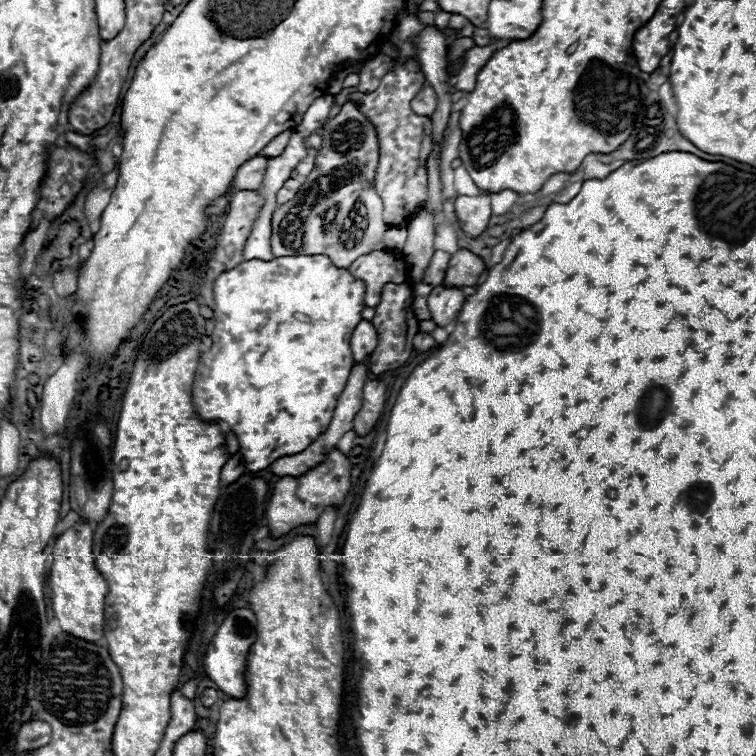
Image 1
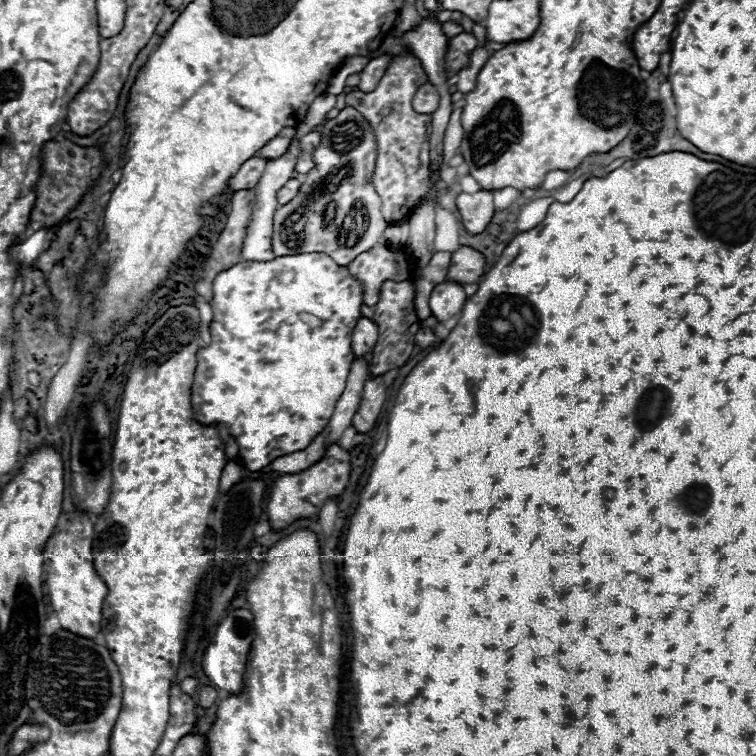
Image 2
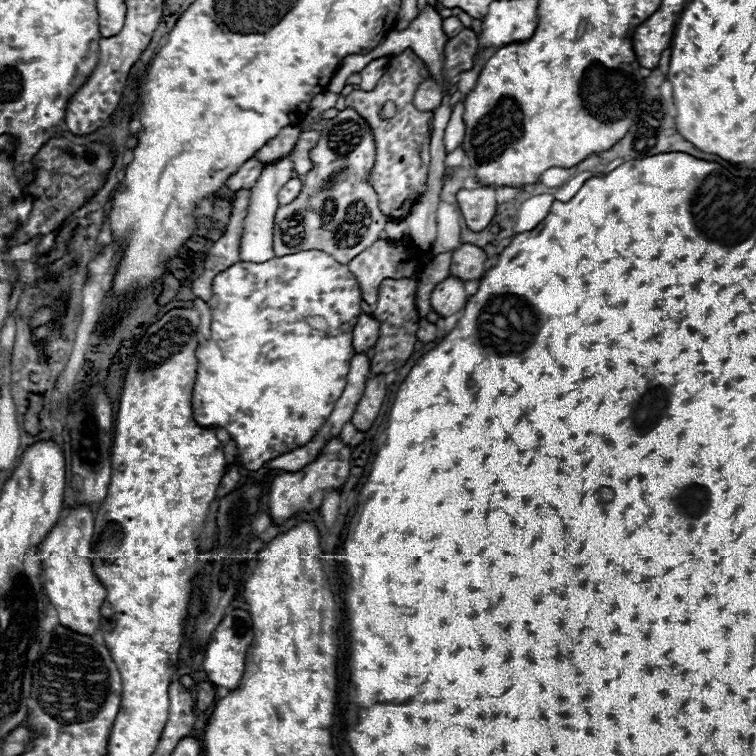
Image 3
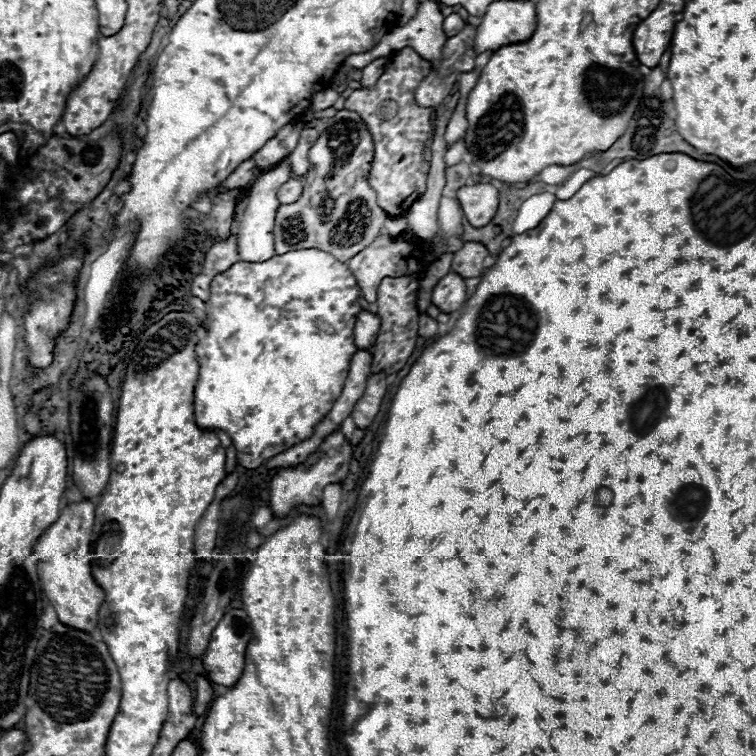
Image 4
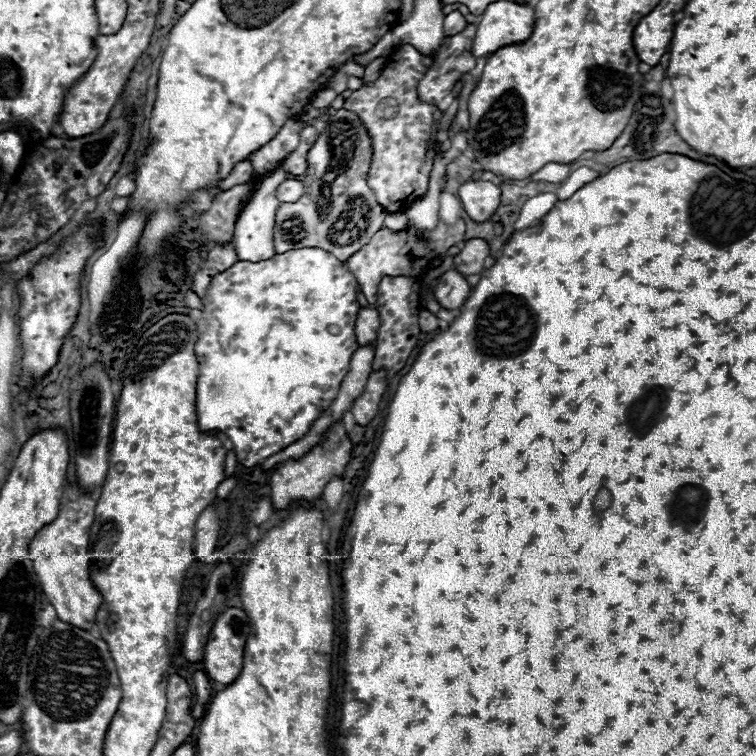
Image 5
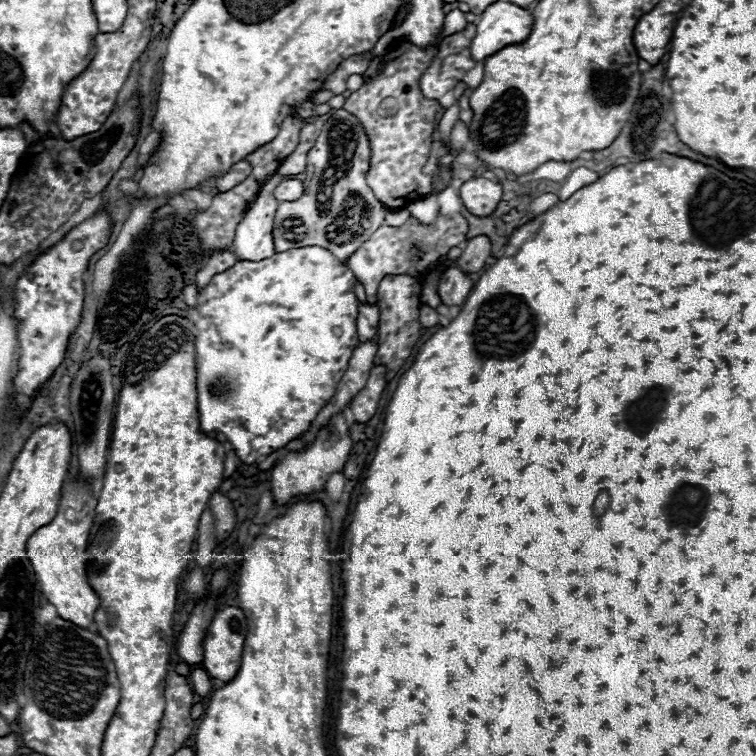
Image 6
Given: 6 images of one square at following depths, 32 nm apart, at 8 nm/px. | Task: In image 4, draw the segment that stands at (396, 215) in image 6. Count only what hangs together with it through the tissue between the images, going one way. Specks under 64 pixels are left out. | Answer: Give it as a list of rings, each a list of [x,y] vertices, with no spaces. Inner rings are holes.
[[[388,216],[388,218],[386,218],[386,224],[384,224],[384,230],[386,230],[390,236],[400,236],[402,232],[408,230],[406,218],[404,218],[404,216]]]

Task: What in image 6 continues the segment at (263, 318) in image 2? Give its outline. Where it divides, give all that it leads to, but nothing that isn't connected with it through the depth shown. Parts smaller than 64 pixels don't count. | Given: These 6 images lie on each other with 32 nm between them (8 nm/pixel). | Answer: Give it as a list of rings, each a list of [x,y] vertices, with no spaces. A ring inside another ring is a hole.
[[[304,246],[304,248],[292,248],[288,252],[276,252],[272,258],[268,260],[260,260],[260,262],[250,262],[250,260],[240,260],[236,262],[232,268],[216,274],[208,288],[204,288],[204,292],[198,296],[198,314],[204,318],[202,324],[204,328],[198,328],[198,336],[196,336],[196,392],[198,392],[198,420],[200,420],[200,430],[202,432],[222,432],[234,446],[234,452],[238,454],[238,458],[244,464],[256,464],[258,460],[262,460],[262,456],[268,456],[272,452],[276,452],[278,448],[284,448],[288,442],[292,442],[294,438],[298,438],[300,434],[304,434],[312,420],[316,418],[316,414],[332,400],[332,396],[336,394],[338,382],[342,380],[346,368],[348,368],[348,360],[352,356],[352,350],[358,348],[358,336],[356,336],[356,316],[358,316],[358,298],[354,294],[354,286],[356,286],[356,278],[352,274],[352,270],[340,262],[336,256],[332,256],[328,250],[318,248],[318,246]]]

